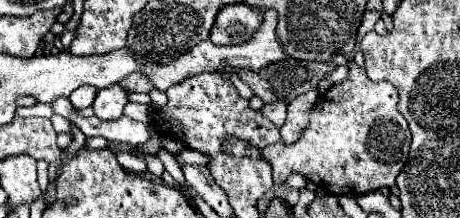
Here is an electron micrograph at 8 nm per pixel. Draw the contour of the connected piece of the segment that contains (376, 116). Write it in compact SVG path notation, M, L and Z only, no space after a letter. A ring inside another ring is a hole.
M349 61L347 65L349 65L349 79L333 85L325 95L319 97L317 105L309 113L309 125L297 143L285 145L283 141L279 141L275 145L269 145L267 149L253 149L245 141L229 139L227 151L237 157L245 157L245 155L247 157L265 157L273 167L275 183L285 183L289 173L297 171L297 173L305 175L309 181L313 181L315 185L321 185L325 189L329 187L329 193L335 193L335 195L343 195L343 193L363 195L369 191L377 191L381 187L393 187L397 175L401 173L401 169L407 163L409 145L411 145L411 131L407 127L407 121L397 111L397 101L399 101L397 89L385 81L373 83L367 77L365 69L357 67L353 61Z

